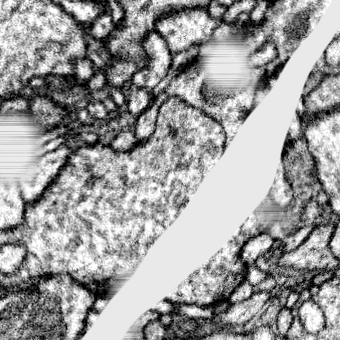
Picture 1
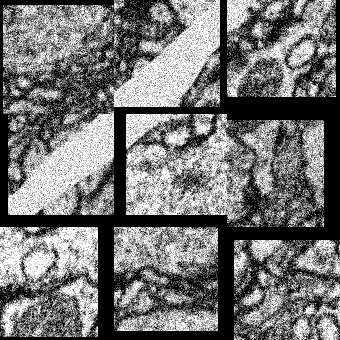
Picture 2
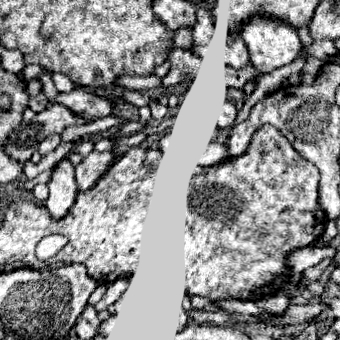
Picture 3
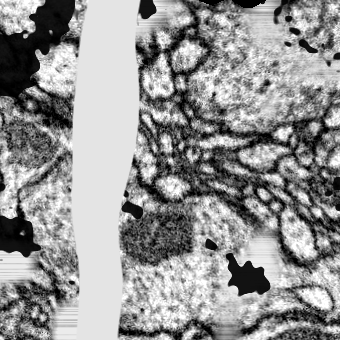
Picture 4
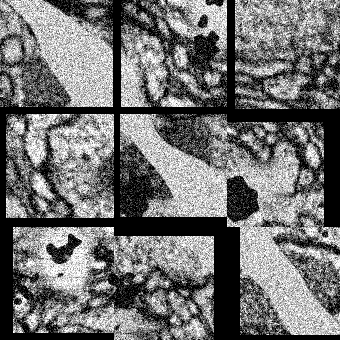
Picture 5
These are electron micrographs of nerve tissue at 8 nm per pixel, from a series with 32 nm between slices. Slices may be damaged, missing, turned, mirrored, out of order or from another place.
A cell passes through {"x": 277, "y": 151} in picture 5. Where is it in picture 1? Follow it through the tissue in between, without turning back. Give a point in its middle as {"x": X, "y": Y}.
{"x": 7, "y": 205}

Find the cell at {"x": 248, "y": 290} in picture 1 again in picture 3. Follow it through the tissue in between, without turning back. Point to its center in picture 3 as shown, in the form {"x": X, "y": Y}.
{"x": 278, "y": 304}

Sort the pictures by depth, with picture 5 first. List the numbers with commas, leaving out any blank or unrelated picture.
5, 4, 3, 2, 1

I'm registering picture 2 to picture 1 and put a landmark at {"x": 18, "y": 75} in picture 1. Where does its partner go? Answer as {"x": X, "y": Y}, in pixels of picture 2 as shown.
{"x": 54, "y": 65}

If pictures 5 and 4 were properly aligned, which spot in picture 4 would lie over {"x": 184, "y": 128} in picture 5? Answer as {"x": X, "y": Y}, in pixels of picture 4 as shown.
{"x": 175, "y": 209}

